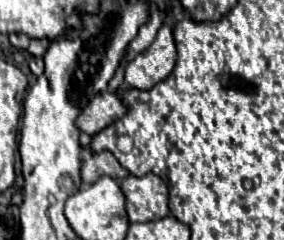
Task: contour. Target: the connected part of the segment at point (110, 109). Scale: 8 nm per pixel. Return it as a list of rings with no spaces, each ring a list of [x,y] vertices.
[[[100,92],[80,112],[80,116],[76,118],[76,126],[82,132],[94,136],[100,130],[104,130],[106,126],[110,126],[112,122],[116,122],[118,118],[122,118],[124,112],[126,112],[126,108],[124,108],[124,104],[120,102],[120,98],[116,94]]]

